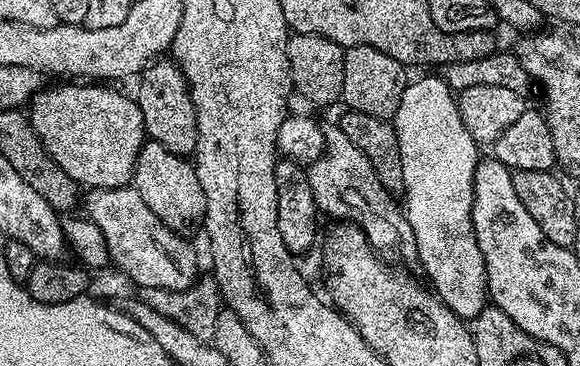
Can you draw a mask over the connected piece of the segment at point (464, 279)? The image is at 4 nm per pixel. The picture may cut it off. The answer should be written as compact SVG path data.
M443 75L413 79L404 87L394 127L402 150L402 200L416 239L415 259L424 267L431 291L454 315L471 322L489 303L488 279L472 225L478 145L462 122L457 99Z

